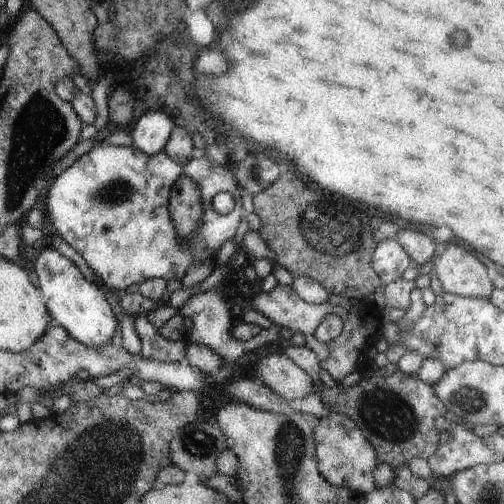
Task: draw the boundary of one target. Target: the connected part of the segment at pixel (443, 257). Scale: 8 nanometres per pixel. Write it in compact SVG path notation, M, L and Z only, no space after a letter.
M457 244L445 248L429 259L429 275L439 280L443 291L464 297L486 298L493 288L487 270L475 256Z

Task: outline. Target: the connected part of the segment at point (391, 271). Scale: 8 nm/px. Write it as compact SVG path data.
M394 238L376 243L370 256L371 268L381 285L401 277L401 273L411 264L413 262Z

